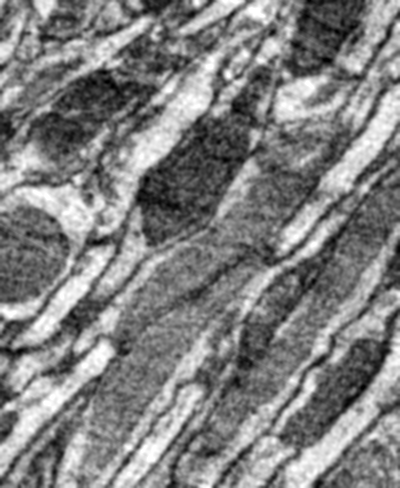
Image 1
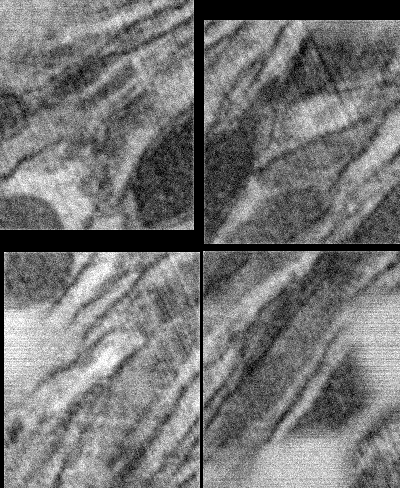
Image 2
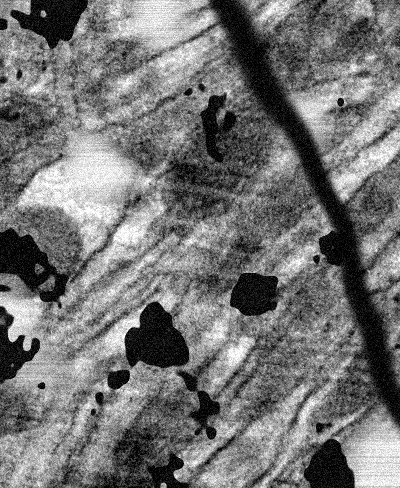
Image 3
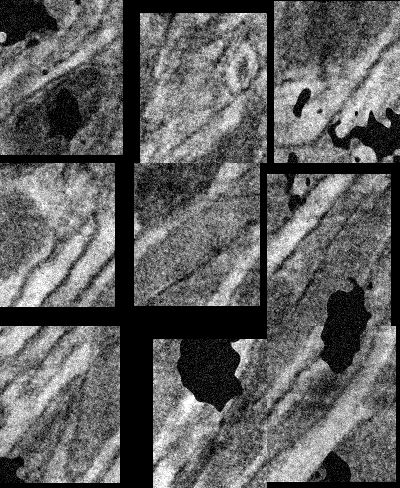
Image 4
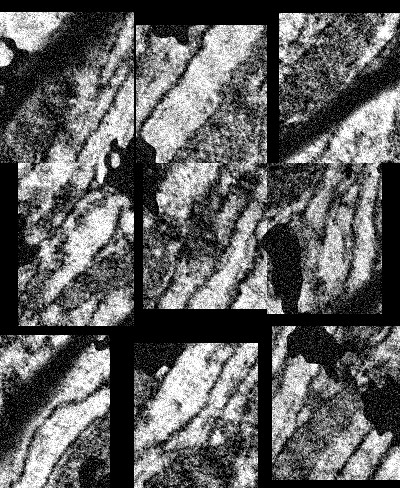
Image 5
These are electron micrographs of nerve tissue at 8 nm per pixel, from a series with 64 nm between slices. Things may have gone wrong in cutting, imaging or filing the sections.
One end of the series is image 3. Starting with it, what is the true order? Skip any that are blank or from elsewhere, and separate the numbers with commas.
3, 2, 1, 4, 5

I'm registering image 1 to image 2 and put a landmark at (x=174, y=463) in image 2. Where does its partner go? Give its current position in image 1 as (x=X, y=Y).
(x=170, y=456)

